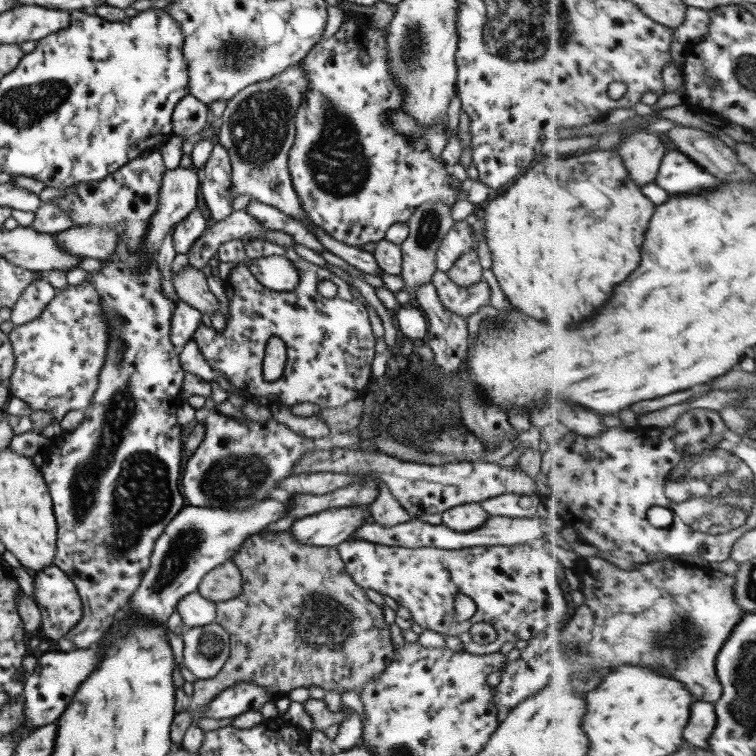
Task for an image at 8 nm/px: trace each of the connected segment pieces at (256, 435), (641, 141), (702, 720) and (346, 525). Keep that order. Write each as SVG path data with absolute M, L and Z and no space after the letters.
M211 396L205 399L202 408L207 411L207 416L205 416L205 422L207 422L207 432L205 432L204 428L203 438L199 445L197 445L197 448L195 448L195 451L193 451L193 453L189 455L189 458L185 462L183 476L181 476L181 486L183 486L182 496L185 498L185 500L187 500L187 504L189 506L213 506L223 508L223 510L233 511L245 510L249 508L249 506L253 506L253 504L264 502L266 499L269 499L269 496L271 496L271 492L273 492L277 488L277 484L279 484L279 482L281 482L283 478L287 478L289 475L291 475L291 470L293 469L293 466L295 466L295 462L299 462L299 460L301 460L301 458L303 458L305 454L312 453L313 450L315 450L315 444L313 443L312 438L305 438L301 435L298 435L292 430L289 430L289 428L287 428L285 424L280 423L273 418L265 421L265 423L257 423L251 421L250 419L247 419L247 417L234 418L229 415L220 414L214 409Z
M646 127L637 129L627 135L616 150L624 159L630 174L633 174L633 178L637 178L635 181L645 186L656 182L661 163L670 149L659 133L651 133Z
M697 702L697 706L693 706L693 722L689 722L689 730L685 730L685 740L698 748L708 749L715 726L715 706L711 702Z
M365 505L345 506L297 519L288 530L301 543L336 547L351 538L355 529L370 521L369 509Z

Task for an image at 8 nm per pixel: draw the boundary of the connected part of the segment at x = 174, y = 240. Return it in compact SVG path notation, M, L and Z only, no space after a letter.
M193 208L174 228L172 228L171 243L176 254L186 254L193 244L204 234L205 220L199 209Z

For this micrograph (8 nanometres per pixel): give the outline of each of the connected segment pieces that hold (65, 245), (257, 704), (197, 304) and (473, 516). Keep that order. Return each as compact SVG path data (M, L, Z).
M70 227L54 236L62 250L80 258L109 259L115 254L117 244L120 244L118 232L112 228Z
M237 682L235 686L229 686L221 690L206 705L205 718L234 718L249 710L261 711L265 702L275 697L269 694L269 690L255 686L251 682Z
M188 266L174 274L173 289L177 294L178 301L185 301L200 313L211 316L219 310L219 302L209 292L205 279L201 270L195 270Z
M465 503L443 511L441 523L453 531L465 532L481 526L487 517L479 503Z

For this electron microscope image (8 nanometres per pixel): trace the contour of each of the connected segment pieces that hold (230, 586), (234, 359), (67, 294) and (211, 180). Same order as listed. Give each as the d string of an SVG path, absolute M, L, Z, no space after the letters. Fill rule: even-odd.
M231 560L209 570L195 590L211 602L225 602L241 594L241 573Z
M244 239L244 254L247 262L239 262L237 266L229 270L229 276L225 279L225 296L228 299L229 318L225 319L225 327L221 332L216 332L212 326L199 324L193 332L195 341L201 356L207 362L211 370L222 373L228 382L238 388L241 395L246 398L252 396L265 396L268 403L291 406L297 402L311 402L319 408L335 408L345 404L354 398L362 398L367 393L367 383L371 378L371 363L374 357L375 337L367 317L364 302L358 298L346 284L325 267L315 266L311 262L305 262L297 256L292 248L277 246L263 239ZM267 256L285 256L299 271L299 283L294 290L270 292L261 284L258 284L249 272L248 262L255 258ZM319 280L329 280L337 286L335 298L321 298L315 290ZM271 336L277 336L285 344L286 362L283 372L277 380L265 382L262 375L262 361L265 344Z
M90 280L83 281L81 286L67 285L64 290L55 290L54 298L38 317L21 326L14 326L7 333L14 357L13 371L7 380L11 397L23 400L32 411L43 410L56 422L69 410L83 410L91 404L93 390L97 388L97 376L108 352L109 325L99 307L101 300Z
M214 142L200 175L201 200L207 206L211 218L215 223L228 218L233 212L231 208L233 198L229 195L231 163L225 147Z

